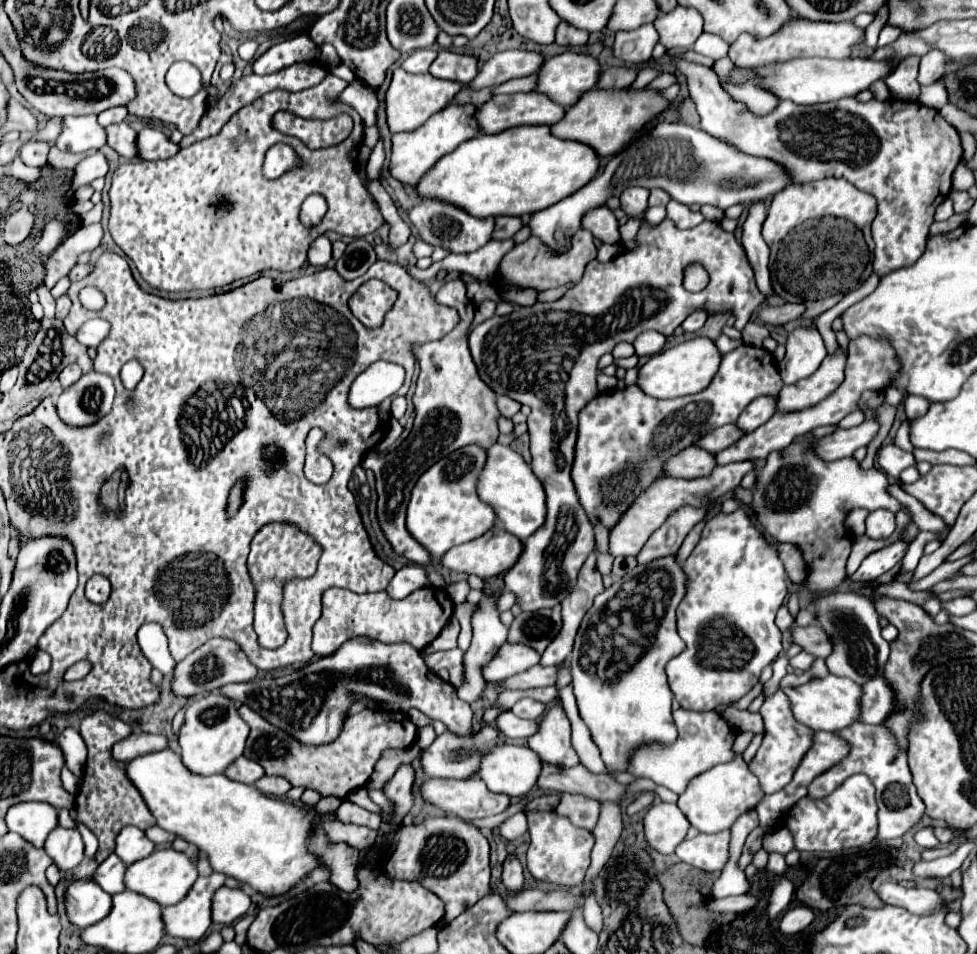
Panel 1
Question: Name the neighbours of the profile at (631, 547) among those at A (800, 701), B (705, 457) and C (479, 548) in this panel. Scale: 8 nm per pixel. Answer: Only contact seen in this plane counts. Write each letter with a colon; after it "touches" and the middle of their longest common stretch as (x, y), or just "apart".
A: apart
B: touches (693, 478)
C: apart

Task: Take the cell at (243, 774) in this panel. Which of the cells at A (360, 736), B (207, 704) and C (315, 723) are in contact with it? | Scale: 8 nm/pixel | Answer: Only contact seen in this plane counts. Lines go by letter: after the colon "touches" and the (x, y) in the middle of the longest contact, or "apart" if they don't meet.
A: touches (256, 762)
B: touches (232, 762)
C: apart

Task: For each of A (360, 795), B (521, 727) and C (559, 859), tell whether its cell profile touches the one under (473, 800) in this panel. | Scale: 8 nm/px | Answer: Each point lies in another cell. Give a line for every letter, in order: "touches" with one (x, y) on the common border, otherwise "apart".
A: apart
B: apart
C: apart

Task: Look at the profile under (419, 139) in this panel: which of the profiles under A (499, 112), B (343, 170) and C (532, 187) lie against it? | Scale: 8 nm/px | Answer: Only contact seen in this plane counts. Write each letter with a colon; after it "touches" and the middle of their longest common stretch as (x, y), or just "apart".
A: touches (478, 121)
B: apart
C: touches (445, 154)

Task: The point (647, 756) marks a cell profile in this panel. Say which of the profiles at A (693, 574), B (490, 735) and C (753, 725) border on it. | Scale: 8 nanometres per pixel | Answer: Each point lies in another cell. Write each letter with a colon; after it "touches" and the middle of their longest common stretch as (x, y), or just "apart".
A: touches (697, 710)
B: apart
C: touches (728, 723)

